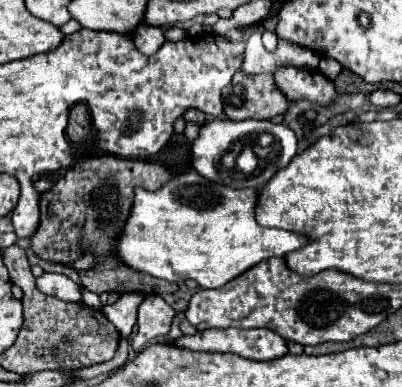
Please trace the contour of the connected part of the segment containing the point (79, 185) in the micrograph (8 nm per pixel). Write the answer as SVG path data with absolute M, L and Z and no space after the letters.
M82 155L76 165L72 165L64 177L60 177L52 189L40 195L40 225L36 233L30 237L32 249L46 261L52 263L74 263L76 255L80 255L80 245L84 249L92 249L98 253L100 263L90 271L78 271L82 285L92 293L100 295L104 291L126 293L140 291L146 295L158 293L174 293L178 287L154 279L152 275L138 273L120 265L112 257L114 241L124 227L124 221L130 213L134 187L144 187L148 191L160 189L170 179L170 173L160 165L146 159L120 159L114 155Z

